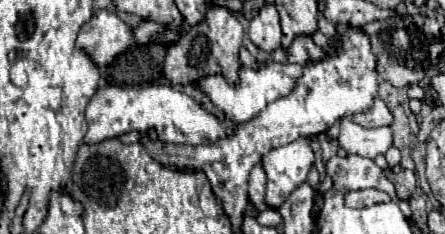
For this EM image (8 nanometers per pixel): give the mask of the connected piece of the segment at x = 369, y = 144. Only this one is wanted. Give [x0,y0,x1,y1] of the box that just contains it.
[337,120,393,158]

